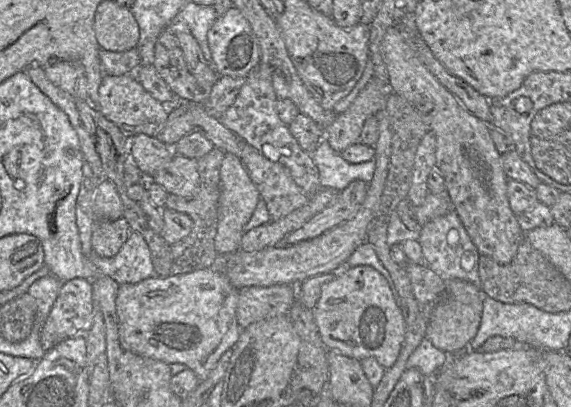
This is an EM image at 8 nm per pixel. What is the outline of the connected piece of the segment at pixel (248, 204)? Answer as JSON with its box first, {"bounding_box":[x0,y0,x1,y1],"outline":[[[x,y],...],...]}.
{"bounding_box":[215,152,259,253],"outline":[[[225,152],[220,169],[218,227],[215,237],[215,249],[218,253],[234,252],[240,249],[244,226],[250,220],[259,200],[259,191],[240,157]]]}

